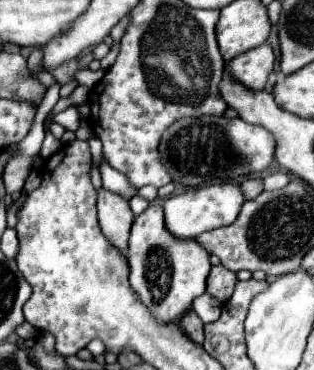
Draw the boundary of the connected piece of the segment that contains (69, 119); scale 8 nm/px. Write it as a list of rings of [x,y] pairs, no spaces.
[[[69,107],[69,109],[61,111],[61,113],[57,113],[53,119],[55,119],[57,123],[61,123],[65,129],[71,129],[71,131],[77,131],[79,125],[81,125],[79,115],[77,115],[77,107]]]

